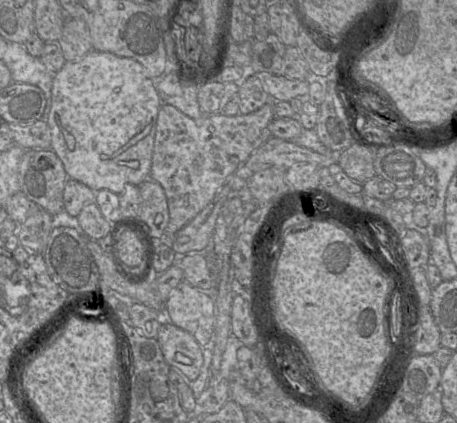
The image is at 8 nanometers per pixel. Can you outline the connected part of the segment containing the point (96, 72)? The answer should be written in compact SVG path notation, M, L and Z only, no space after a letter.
M92 50L81 59L70 62L66 61L61 70L53 77L51 108L46 118L51 134L51 149L62 161L70 179L87 185L95 192L107 189L120 195L127 185L139 186L150 177L156 120L161 105L162 101L156 89L156 80L148 76L147 70L139 62L128 57L117 56L110 52Z

